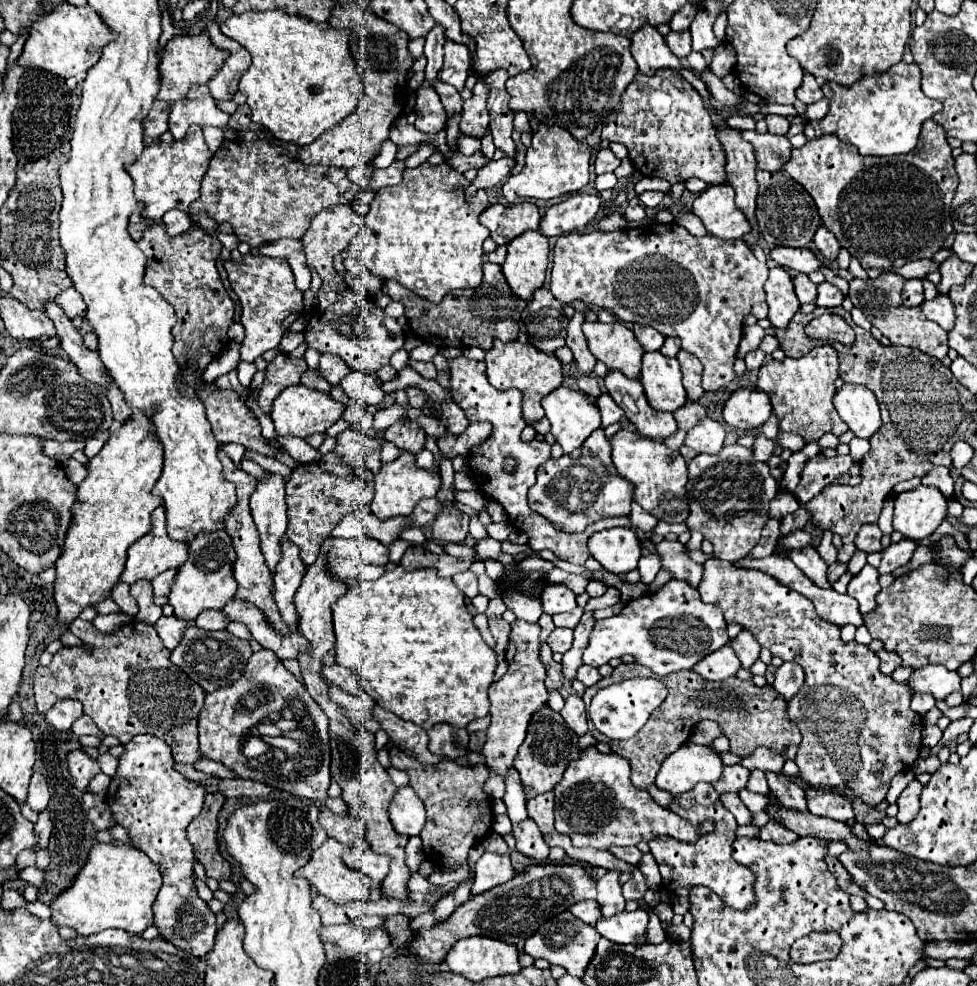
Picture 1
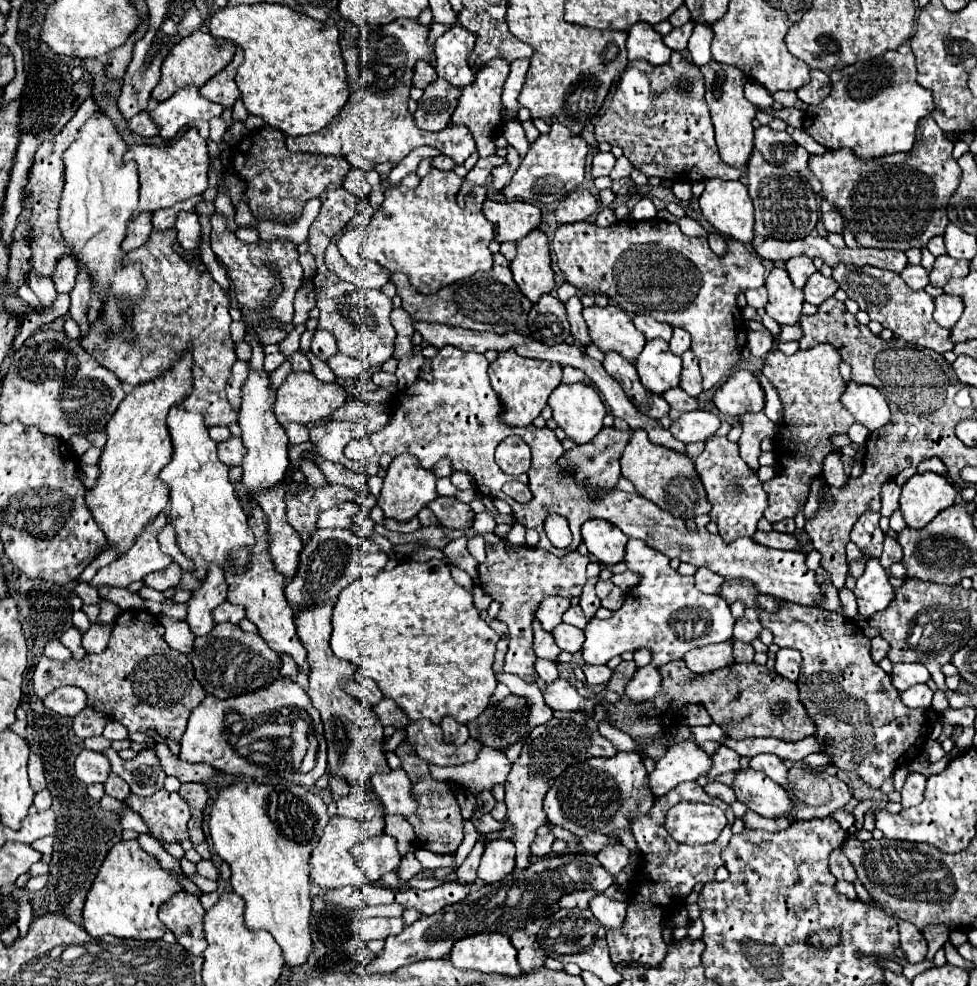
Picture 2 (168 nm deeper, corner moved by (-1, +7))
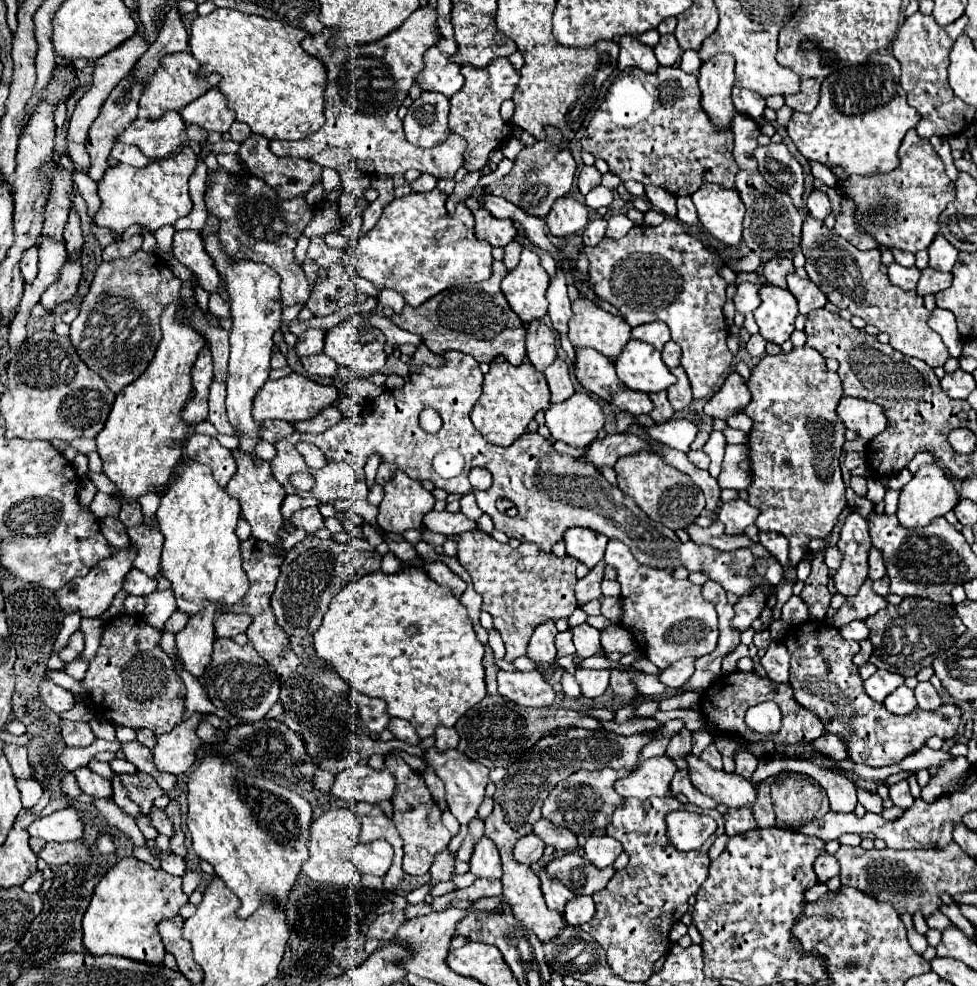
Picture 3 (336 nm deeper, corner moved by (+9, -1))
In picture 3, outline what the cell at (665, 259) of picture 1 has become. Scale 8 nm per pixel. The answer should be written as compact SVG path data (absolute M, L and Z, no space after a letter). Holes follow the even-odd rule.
M667 217L661 225L656 227L634 226L625 235L625 239L617 243L609 243L609 239L603 239L597 247L583 245L583 249L589 257L589 279L595 293L601 299L609 301L613 307L617 307L625 315L625 321L631 327L645 325L649 321L665 321L669 325L671 339L683 351L681 367L685 369L691 381L693 399L705 399L715 387L717 379L733 363L733 353L727 349L727 343L725 343L729 331L723 317L727 283L719 275L721 259L715 253L711 253L697 237L689 235L685 229L687 227L683 223Z

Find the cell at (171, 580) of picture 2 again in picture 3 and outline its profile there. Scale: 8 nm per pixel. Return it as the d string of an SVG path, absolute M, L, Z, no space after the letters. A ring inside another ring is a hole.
M131 569L129 575L125 575L123 581L123 591L127 591L129 595L149 595L157 589L157 581L147 577L143 571L139 569Z

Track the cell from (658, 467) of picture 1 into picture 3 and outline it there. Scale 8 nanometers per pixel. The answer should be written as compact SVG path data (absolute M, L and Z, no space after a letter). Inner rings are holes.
M641 451L635 455L621 457L615 465L617 471L617 487L635 499L635 503L653 519L663 523L665 527L677 531L691 525L705 507L703 491L689 479L689 475L667 465L659 455Z

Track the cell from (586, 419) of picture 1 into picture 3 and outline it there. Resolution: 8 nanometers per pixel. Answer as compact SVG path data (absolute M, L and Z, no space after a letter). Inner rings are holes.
M575 393L567 401L555 403L545 411L545 425L549 427L553 439L563 441L571 447L585 447L597 439L597 433L605 425L605 417L599 403L593 397L589 397L587 393Z

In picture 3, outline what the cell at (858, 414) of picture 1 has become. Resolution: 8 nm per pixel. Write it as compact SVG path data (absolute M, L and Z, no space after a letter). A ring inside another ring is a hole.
M843 397L837 407L839 419L845 423L847 429L855 431L859 437L871 441L887 427L887 417L877 403L855 399L855 397Z

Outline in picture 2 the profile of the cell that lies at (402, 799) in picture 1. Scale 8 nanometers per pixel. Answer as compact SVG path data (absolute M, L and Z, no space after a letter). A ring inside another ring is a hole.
M395 769L389 775L375 775L371 779L371 787L383 801L389 815L409 817L419 807L411 789L411 781L403 769Z

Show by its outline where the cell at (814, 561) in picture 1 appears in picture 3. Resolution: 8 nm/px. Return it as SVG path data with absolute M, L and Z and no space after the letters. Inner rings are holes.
M713 521L709 527L699 527L699 525L689 525L685 527L689 533L689 539L697 545L711 545L721 551L731 551L731 549L741 549L749 547L751 539L745 535L725 535L725 527L721 521Z

